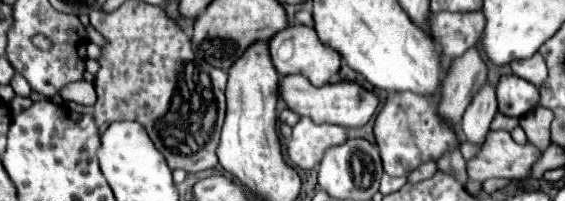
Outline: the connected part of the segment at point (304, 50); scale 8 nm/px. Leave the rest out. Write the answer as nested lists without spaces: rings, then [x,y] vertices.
[[[292,24],[286,30],[280,30],[276,36],[272,36],[272,40],[268,42],[270,46],[270,56],[274,62],[274,68],[278,70],[280,76],[288,76],[288,74],[302,74],[306,76],[314,86],[324,86],[330,76],[334,76],[340,70],[340,54],[334,52],[332,48],[326,48],[312,26],[300,26],[300,24]]]

